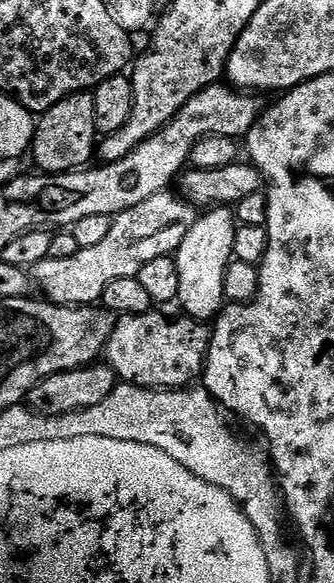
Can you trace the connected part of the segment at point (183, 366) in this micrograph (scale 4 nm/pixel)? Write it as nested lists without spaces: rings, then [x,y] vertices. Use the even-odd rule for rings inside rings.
[[[152,309],[144,315],[121,315],[114,320],[111,335],[105,348],[105,362],[112,367],[122,382],[138,387],[148,387],[154,391],[177,391],[186,389],[202,376],[203,364],[207,361],[207,350],[211,344],[211,327],[197,319],[178,317],[170,319],[162,315],[162,310]]]

